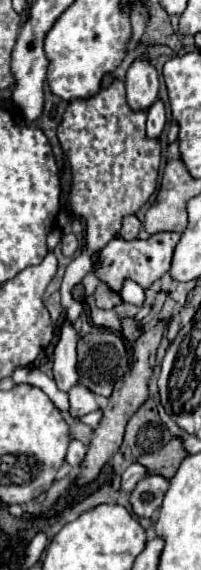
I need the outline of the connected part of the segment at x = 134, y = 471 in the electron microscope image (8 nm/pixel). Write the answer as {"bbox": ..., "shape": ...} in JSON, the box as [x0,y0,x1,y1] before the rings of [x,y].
{"bbox":[121,464,147,492],"shape":[[[131,464],[131,466],[125,470],[125,474],[123,474],[121,490],[123,490],[123,492],[131,492],[131,490],[135,488],[135,484],[137,484],[143,476],[147,476],[147,470],[143,470],[143,466]]]}

